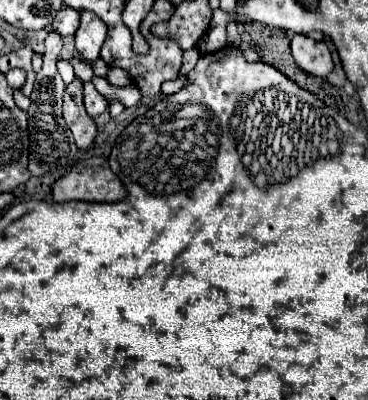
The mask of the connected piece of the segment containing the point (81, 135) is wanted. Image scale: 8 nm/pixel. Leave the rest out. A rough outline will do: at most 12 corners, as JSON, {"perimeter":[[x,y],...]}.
{"perimeter":[[83,81],[65,89],[63,119],[79,149],[91,147],[95,121],[83,107]]}

